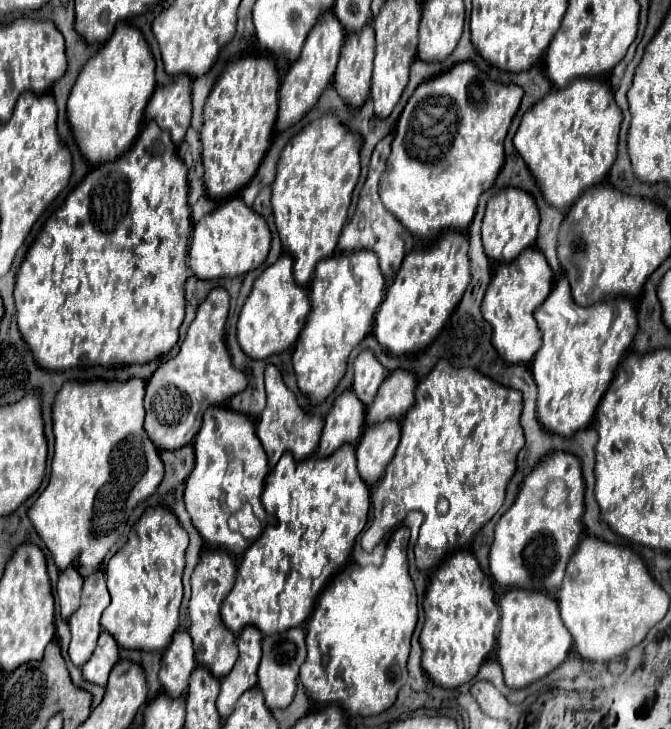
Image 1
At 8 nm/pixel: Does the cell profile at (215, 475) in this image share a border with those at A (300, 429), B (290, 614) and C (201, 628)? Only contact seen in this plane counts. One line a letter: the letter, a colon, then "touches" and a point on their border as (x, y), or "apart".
A: touches (261, 445)
B: touches (261, 498)
C: touches (222, 548)

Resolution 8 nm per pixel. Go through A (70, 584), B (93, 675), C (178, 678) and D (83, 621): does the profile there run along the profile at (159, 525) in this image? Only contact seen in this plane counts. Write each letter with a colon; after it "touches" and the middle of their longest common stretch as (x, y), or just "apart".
A: apart
B: touches (113, 637)
C: touches (171, 637)
D: touches (109, 595)

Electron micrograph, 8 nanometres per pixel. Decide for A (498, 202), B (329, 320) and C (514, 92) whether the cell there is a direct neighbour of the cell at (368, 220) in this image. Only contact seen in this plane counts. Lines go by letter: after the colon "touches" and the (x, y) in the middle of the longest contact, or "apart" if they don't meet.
A: apart
B: touches (375, 255)
C: touches (381, 200)

